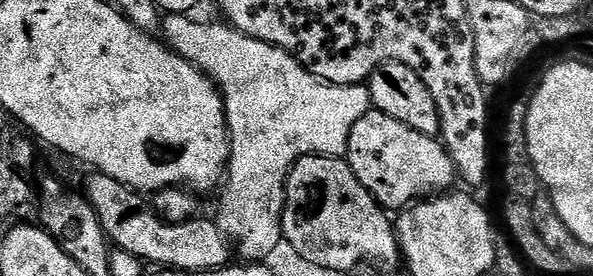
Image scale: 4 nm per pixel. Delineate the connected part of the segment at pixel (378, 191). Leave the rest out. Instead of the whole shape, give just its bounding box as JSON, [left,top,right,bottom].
[346,109,458,213]

